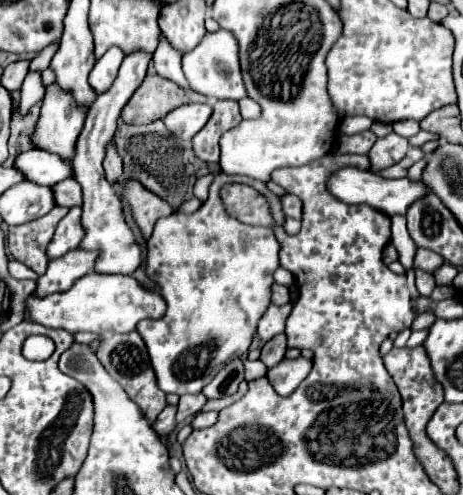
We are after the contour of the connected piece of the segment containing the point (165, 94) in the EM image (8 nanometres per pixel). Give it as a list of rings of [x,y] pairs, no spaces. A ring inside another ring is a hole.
[[[159,74],[147,76],[139,90],[131,96],[127,106],[121,112],[121,118],[127,124],[149,124],[153,118],[161,120],[175,108],[193,102],[209,102],[207,96],[193,92],[191,88],[181,88],[175,82],[161,78]]]

